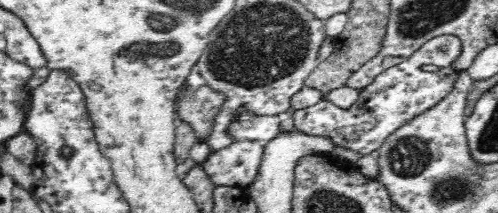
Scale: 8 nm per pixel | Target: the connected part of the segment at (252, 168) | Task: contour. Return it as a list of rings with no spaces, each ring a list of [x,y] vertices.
[[[233,141],[225,148],[212,151],[201,164],[216,186],[246,187],[257,176],[263,151],[262,142]]]

